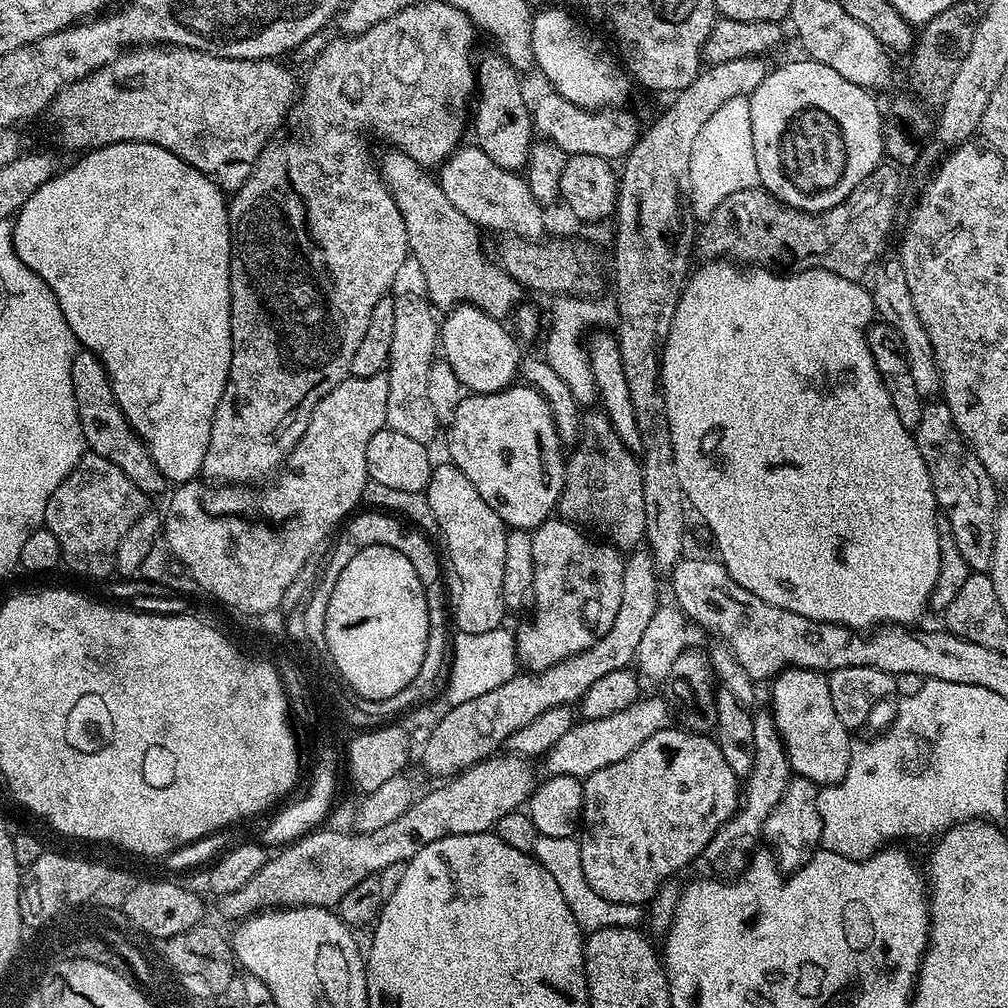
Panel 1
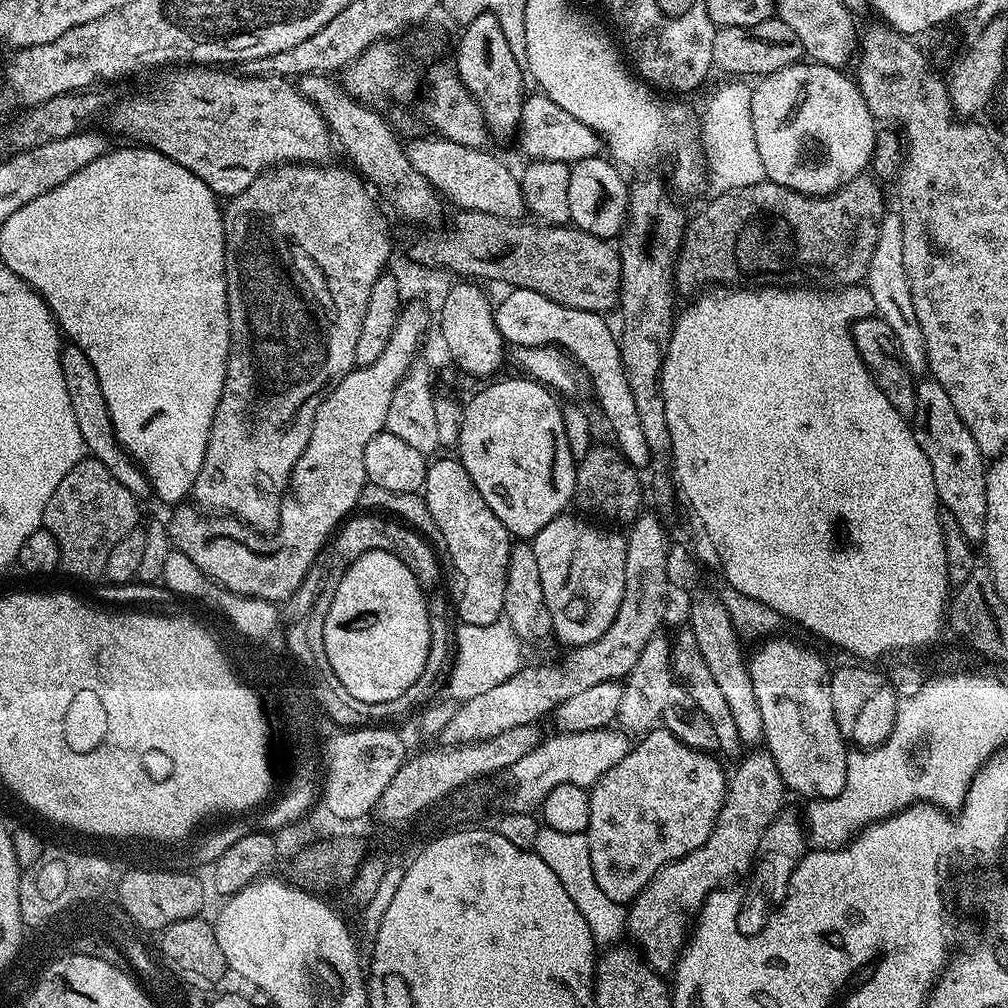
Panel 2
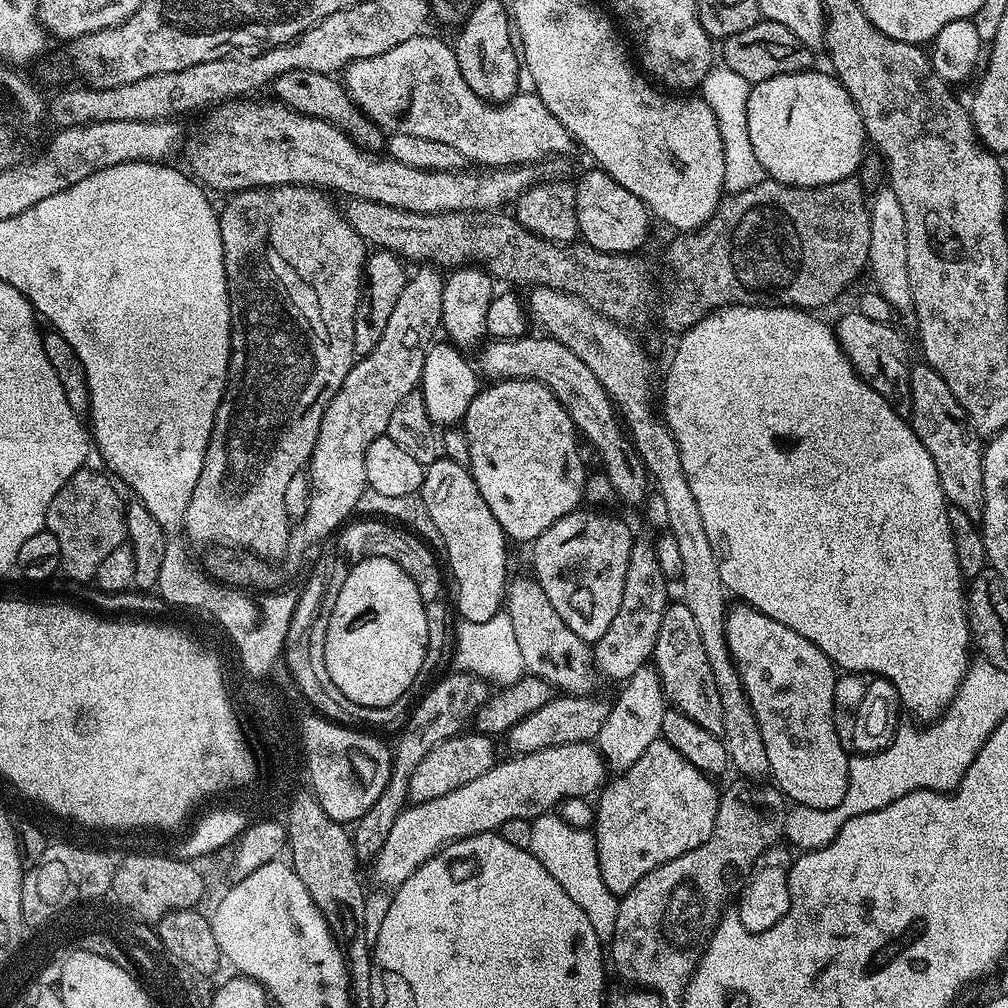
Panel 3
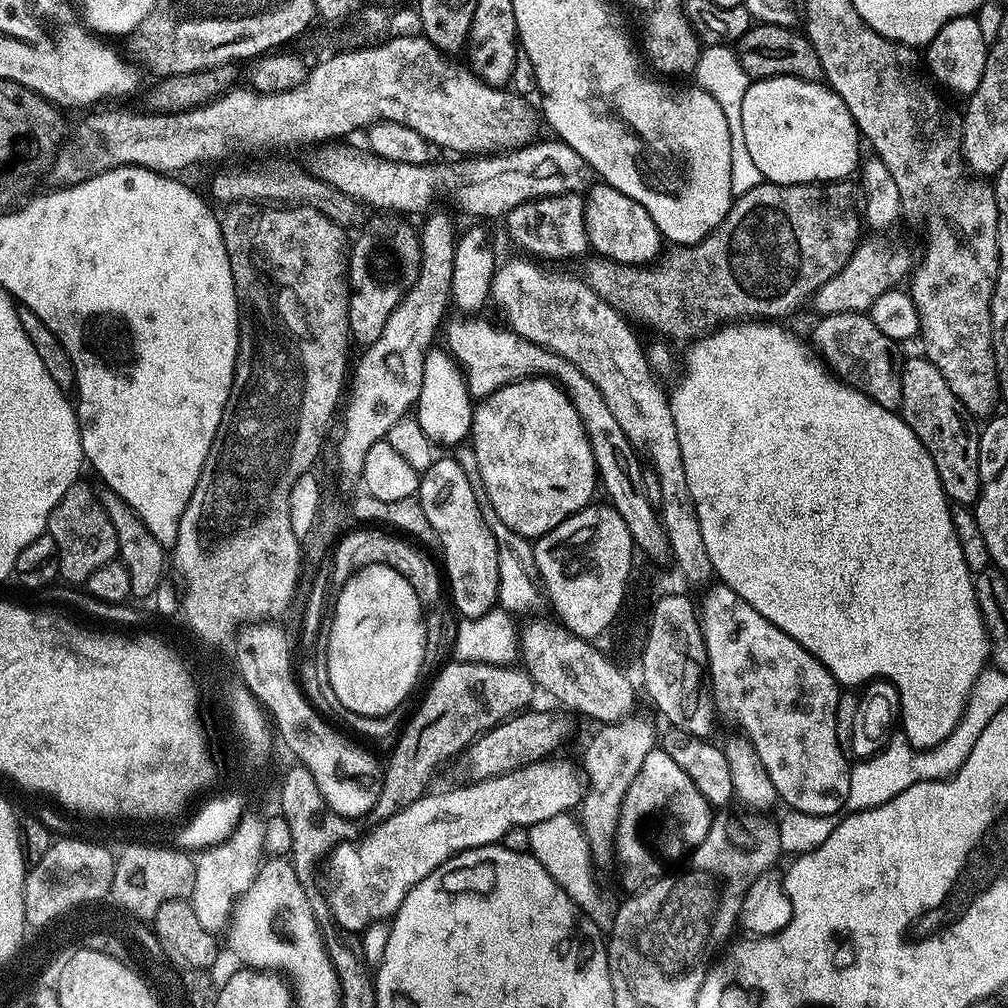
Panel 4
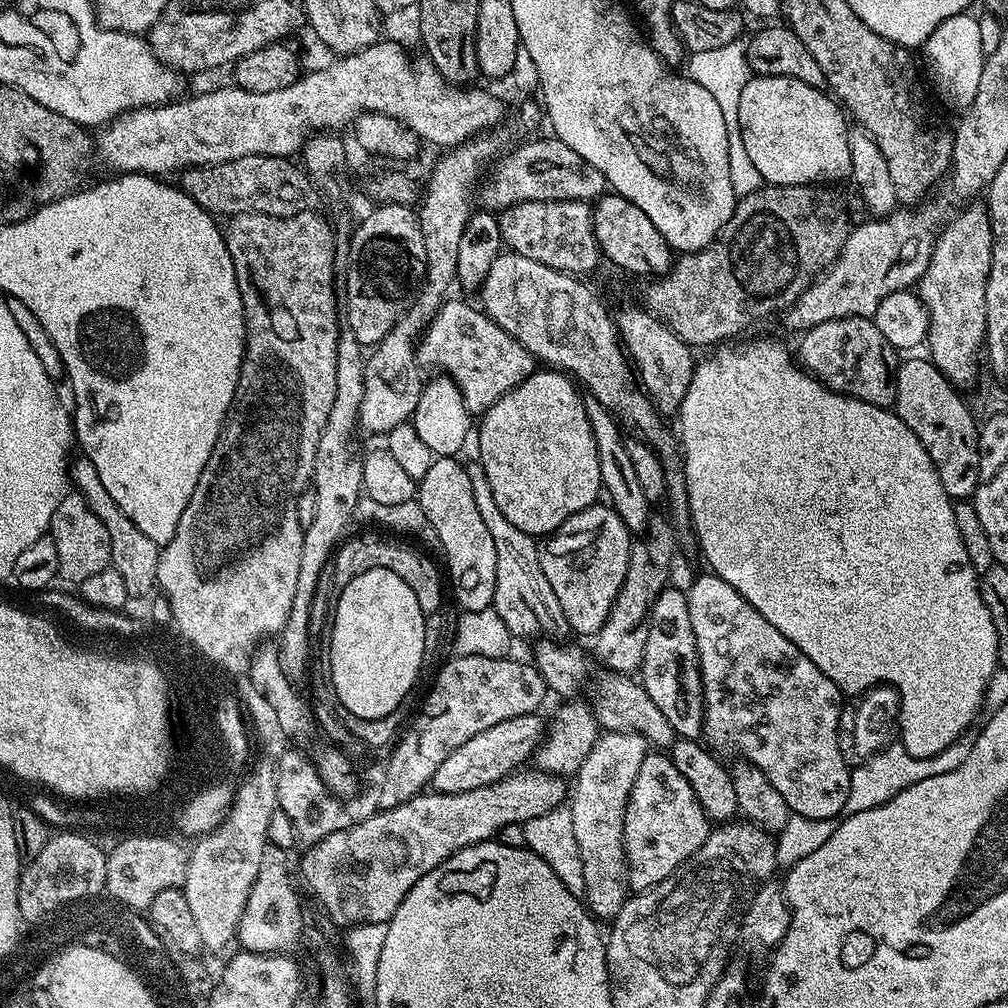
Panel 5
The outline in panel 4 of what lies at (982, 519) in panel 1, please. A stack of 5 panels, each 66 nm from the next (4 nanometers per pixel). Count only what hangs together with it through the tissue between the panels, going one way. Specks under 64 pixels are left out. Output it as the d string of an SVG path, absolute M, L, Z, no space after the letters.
M923 354L906 359L900 366L900 377L902 378L902 406L899 416L914 430L918 442L926 446L930 458L934 462L934 470L938 470L938 478L944 487L944 493L948 495L952 504L963 504L965 506L975 505L980 496L980 428L977 427L967 415L965 415L962 402L954 398L954 390L950 390L946 378L938 371L938 366L929 362L928 357Z

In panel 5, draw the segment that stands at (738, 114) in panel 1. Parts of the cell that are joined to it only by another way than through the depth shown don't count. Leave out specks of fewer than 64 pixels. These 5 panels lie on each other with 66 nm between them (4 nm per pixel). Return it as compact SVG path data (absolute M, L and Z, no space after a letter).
M735 42L721 46L718 50L691 53L686 64L686 72L691 80L698 82L698 86L702 86L707 92L714 94L714 98L718 102L718 110L722 110L722 119L726 122L728 165L730 166L730 181L734 194L739 198L751 192L756 192L762 187L762 181L754 162L750 162L750 153L746 151L746 142L742 142L742 130L738 122L738 98L750 78L745 45Z

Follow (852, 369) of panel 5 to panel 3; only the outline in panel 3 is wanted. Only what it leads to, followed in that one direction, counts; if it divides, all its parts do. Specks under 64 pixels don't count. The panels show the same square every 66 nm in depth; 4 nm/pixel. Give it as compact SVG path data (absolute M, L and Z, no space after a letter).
M851 310L840 321L835 321L834 333L843 359L846 358L852 363L852 368L860 375L861 382L869 384L876 391L873 393L879 399L885 400L892 407L892 411L908 418L912 415L910 402L912 364L910 359L908 360L908 348L904 345L903 338L892 327L891 323L876 322L857 310Z

